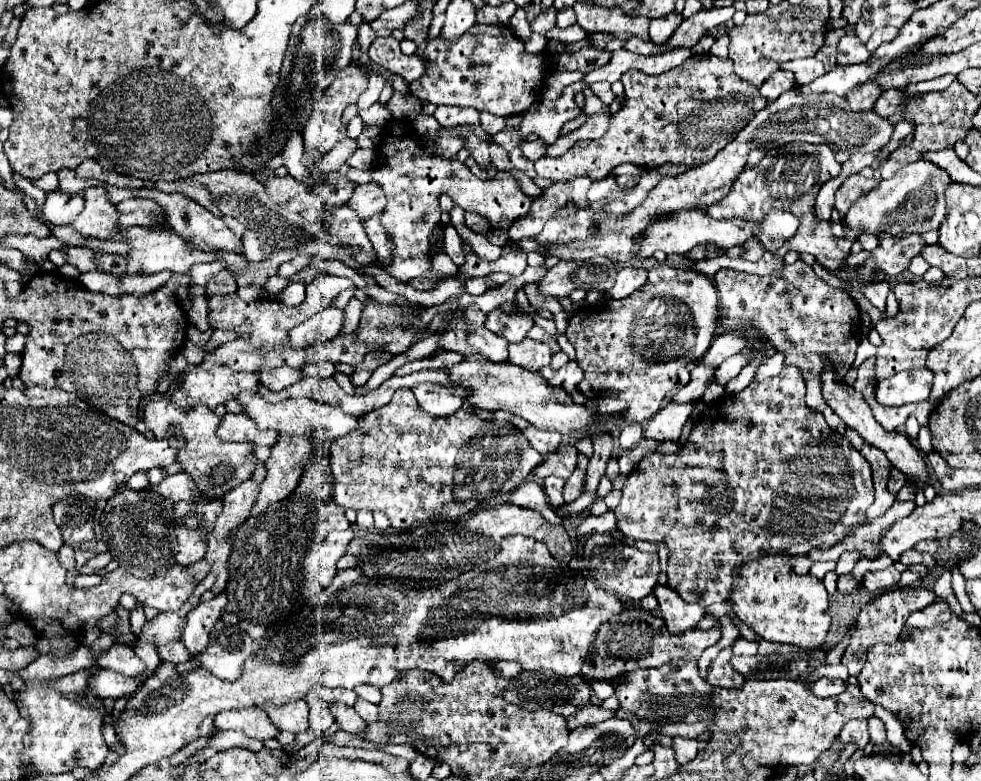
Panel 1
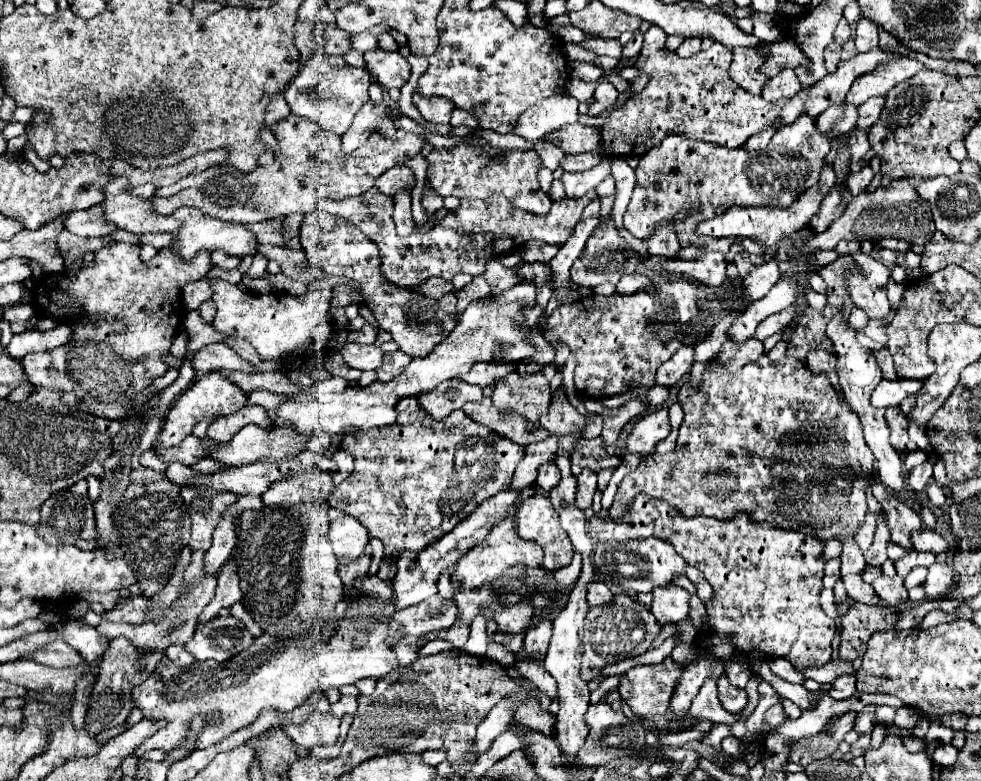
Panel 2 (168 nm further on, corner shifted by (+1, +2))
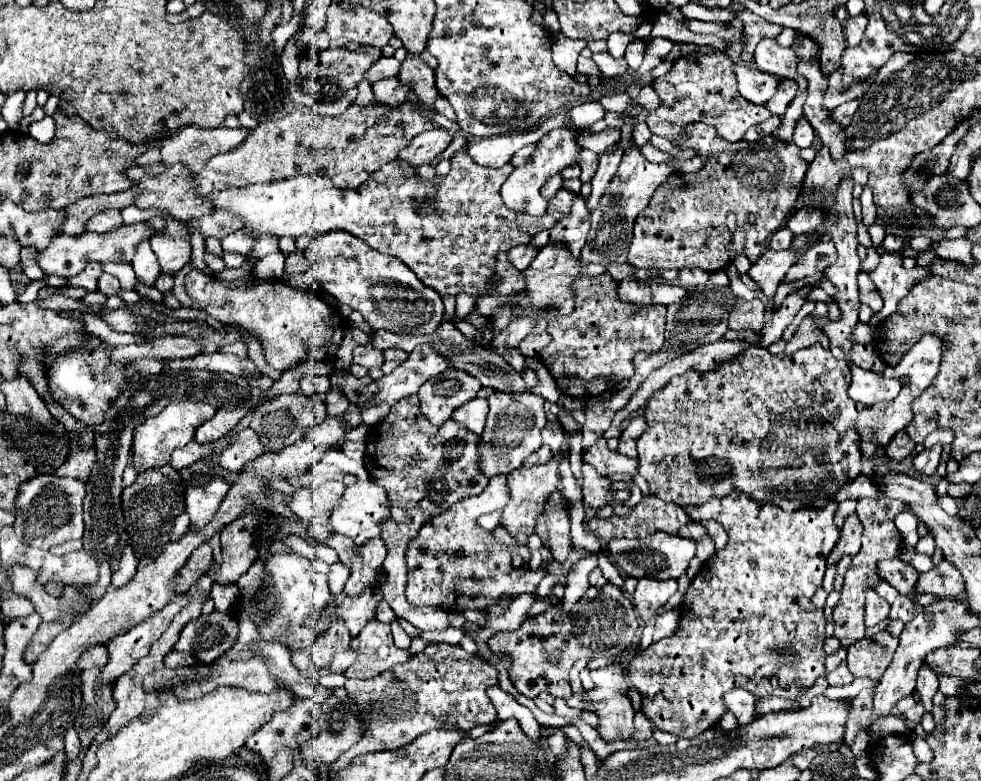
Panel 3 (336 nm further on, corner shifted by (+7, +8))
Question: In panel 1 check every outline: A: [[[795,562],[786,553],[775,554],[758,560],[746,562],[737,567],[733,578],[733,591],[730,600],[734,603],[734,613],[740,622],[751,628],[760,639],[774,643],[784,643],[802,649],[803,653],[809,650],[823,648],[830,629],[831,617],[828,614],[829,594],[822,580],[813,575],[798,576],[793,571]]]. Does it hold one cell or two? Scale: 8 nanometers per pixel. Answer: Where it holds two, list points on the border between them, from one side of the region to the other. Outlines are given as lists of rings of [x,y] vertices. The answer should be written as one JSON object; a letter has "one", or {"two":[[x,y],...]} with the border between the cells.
{"A":"one"}

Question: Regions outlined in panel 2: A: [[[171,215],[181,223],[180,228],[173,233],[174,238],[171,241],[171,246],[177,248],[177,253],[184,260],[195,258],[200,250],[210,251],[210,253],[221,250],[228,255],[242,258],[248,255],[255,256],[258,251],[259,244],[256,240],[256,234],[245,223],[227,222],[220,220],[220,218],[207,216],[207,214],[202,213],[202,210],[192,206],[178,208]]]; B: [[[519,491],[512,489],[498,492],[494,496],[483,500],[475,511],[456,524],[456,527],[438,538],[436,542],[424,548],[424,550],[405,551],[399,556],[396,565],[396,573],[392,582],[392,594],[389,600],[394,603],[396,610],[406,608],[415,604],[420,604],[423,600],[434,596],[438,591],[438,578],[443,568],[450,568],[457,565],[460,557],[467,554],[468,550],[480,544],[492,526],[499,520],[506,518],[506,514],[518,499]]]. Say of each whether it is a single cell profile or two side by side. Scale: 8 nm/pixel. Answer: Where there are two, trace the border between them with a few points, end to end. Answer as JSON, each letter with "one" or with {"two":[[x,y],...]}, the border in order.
{"A":"one","B":"one"}

